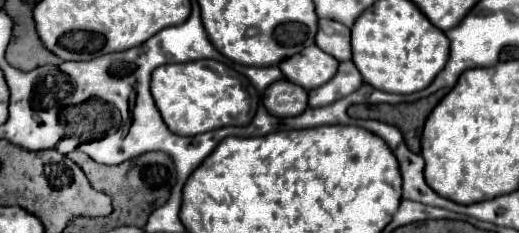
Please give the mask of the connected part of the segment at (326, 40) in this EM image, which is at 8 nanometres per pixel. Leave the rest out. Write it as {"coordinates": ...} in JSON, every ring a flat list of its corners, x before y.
{"coordinates":[[321,18,319,20,319,30,315,36,315,44,331,54,333,58,337,58,339,62,351,60,351,36,349,36,349,28,341,22,333,22,329,18]]}

